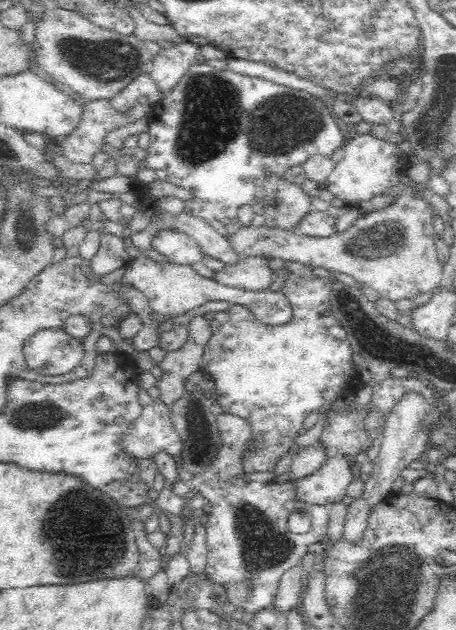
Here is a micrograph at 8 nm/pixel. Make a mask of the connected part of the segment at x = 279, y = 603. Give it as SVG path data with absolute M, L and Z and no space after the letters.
M302 565L294 566L294 568L284 573L280 580L280 588L276 593L273 602L273 608L282 614L290 614L292 610L298 608L302 592L305 589L305 572Z

